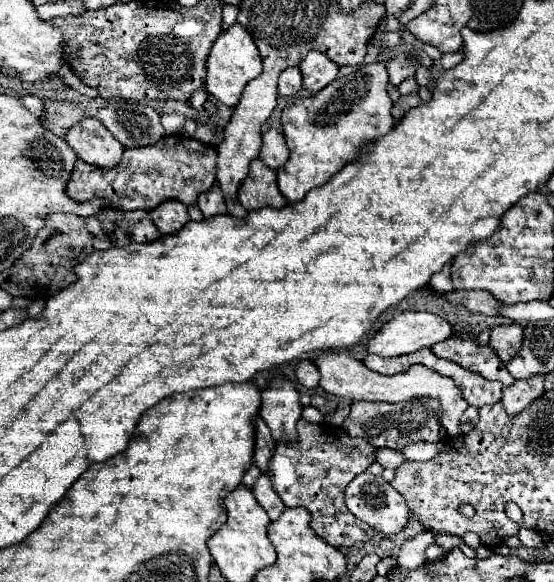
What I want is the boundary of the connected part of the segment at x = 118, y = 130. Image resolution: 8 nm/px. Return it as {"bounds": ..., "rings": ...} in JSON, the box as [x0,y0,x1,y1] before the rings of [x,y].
{"bounds":[97,102,165,148],"rings":[[[115,102],[101,108],[97,118],[123,144],[123,148],[153,146],[165,136],[161,118],[151,106]]]}

